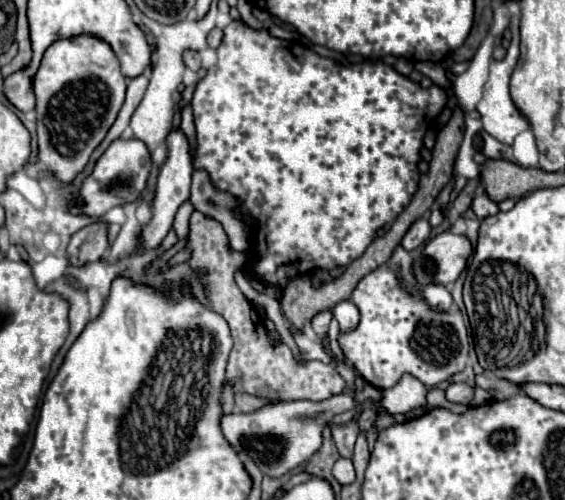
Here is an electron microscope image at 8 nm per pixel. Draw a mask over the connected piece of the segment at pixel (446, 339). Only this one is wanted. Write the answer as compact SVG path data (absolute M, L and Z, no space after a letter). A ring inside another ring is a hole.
M381 265L373 269L369 275L365 275L361 283L357 283L357 287L353 289L349 301L355 303L361 317L357 327L351 331L341 331L337 341L343 351L343 357L373 387L391 389L405 373L411 373L431 389L437 383L447 381L455 373L465 369L469 361L469 335L459 307L453 305L449 311L433 311L425 303L423 295L419 295L419 287L409 287L403 279L397 277L397 273L389 265Z

